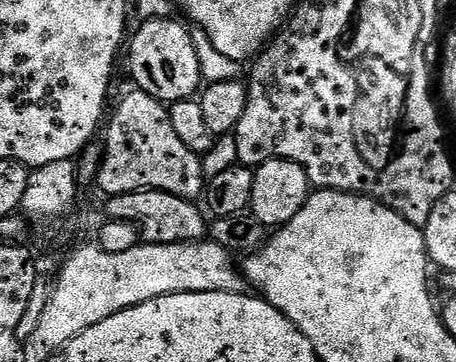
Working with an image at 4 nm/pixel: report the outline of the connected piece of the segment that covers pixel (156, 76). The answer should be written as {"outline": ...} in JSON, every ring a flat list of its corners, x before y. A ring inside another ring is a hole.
{"outline":[[170,17,144,21,140,30,135,35,132,33,129,38,131,78,135,81,134,85,164,104,194,99,202,79,190,29,182,21,171,21]]}

